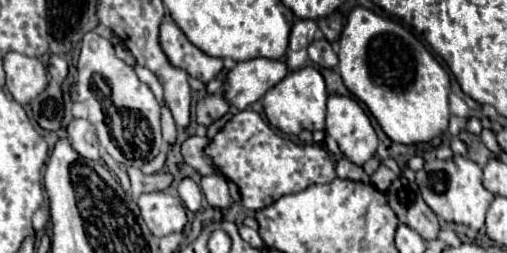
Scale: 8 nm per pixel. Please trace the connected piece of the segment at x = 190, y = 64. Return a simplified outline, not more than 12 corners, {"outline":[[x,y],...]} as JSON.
{"outline":[[173,20],[159,40],[171,64],[203,84],[223,70],[223,60],[193,46]]}

